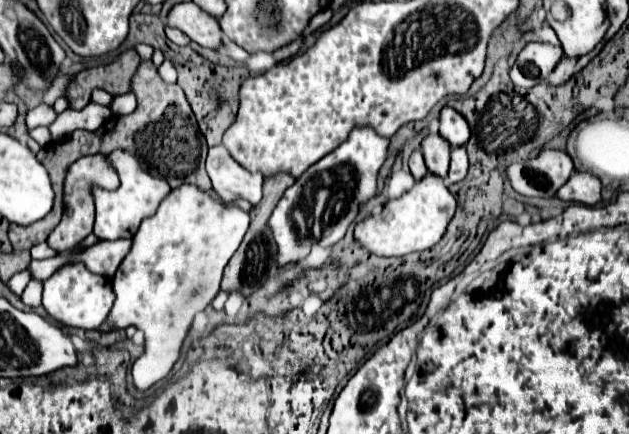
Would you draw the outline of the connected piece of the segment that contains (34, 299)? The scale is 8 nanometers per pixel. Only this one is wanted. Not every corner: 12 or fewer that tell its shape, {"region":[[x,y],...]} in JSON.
{"region":[[31,279],[21,299],[29,307],[41,305],[43,281]]}

